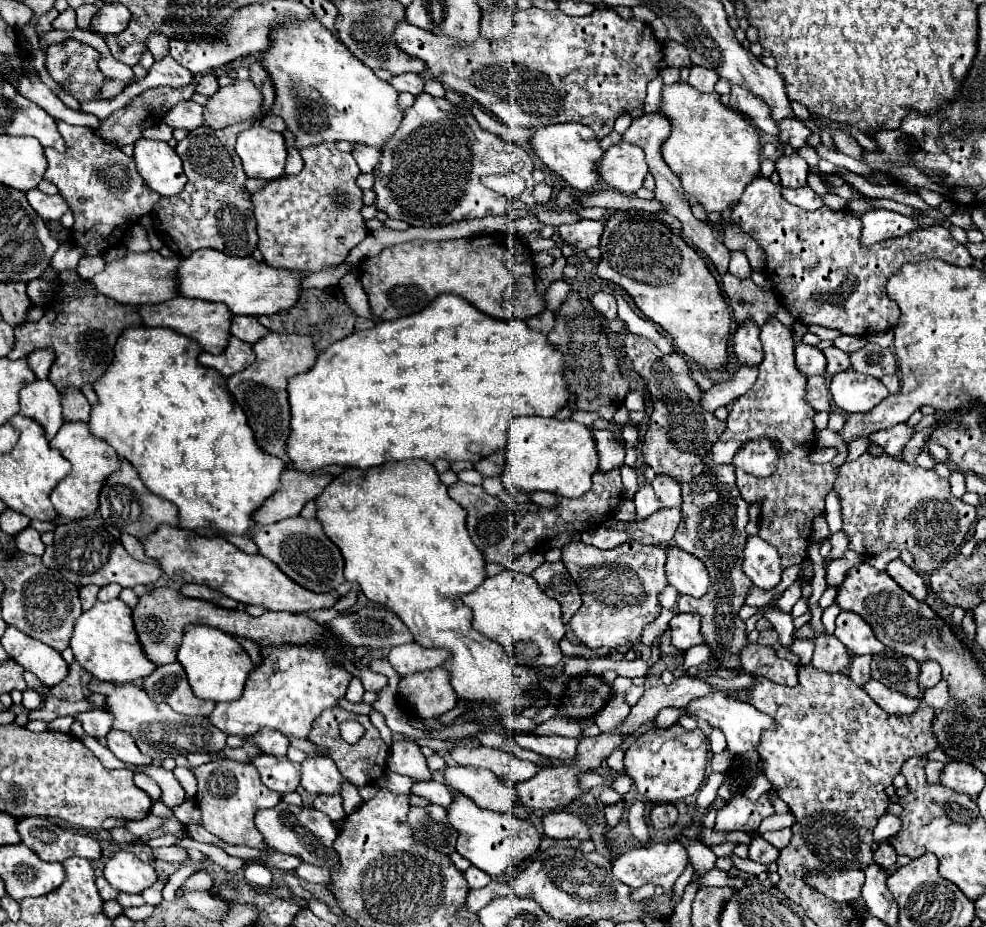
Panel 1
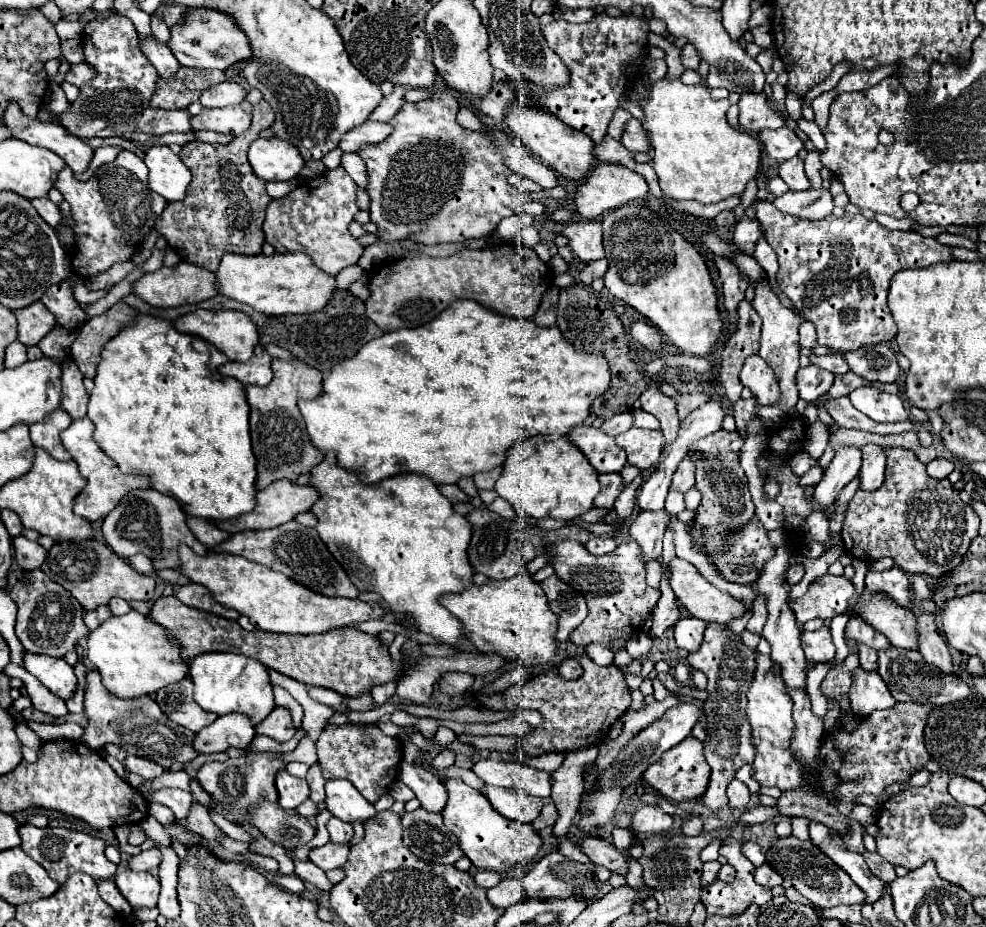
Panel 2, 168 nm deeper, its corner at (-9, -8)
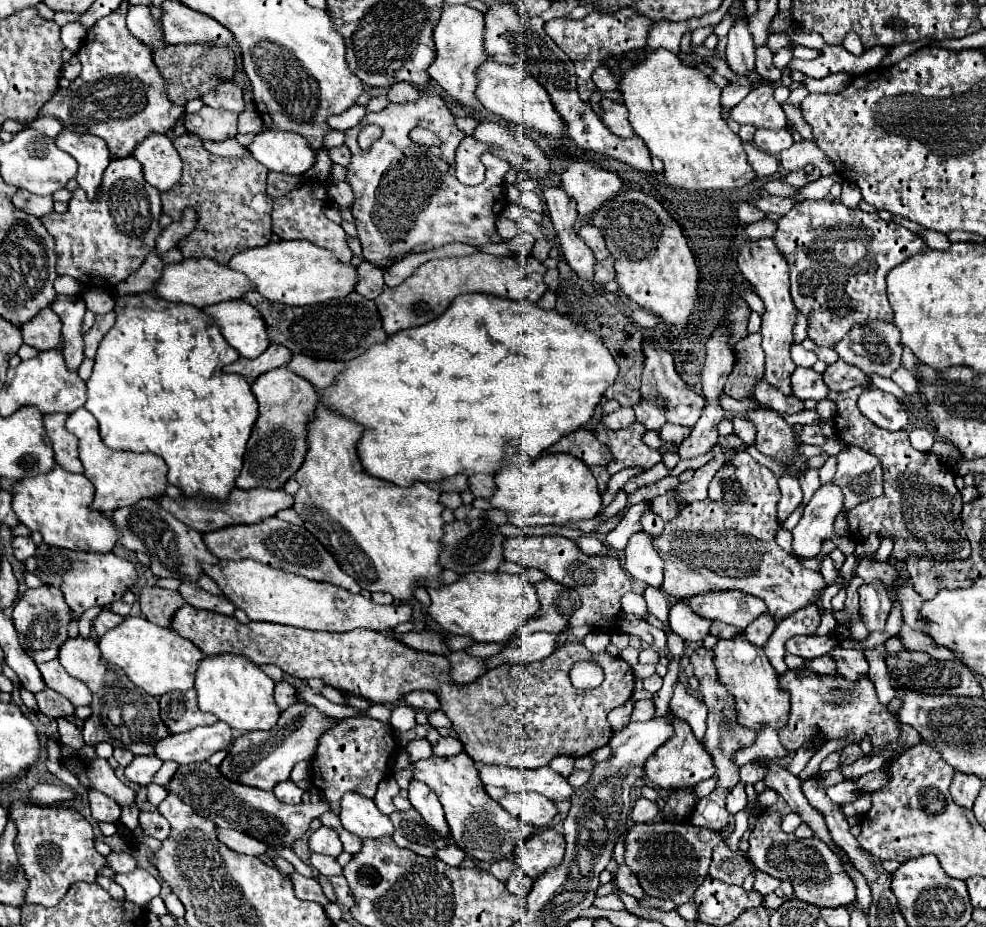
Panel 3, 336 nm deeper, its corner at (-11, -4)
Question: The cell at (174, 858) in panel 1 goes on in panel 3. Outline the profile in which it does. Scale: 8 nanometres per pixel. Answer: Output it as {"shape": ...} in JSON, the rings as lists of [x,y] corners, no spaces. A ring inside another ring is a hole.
{"shape":[[[111,853],[105,857],[105,865],[113,873],[129,873],[137,867],[137,861],[129,853]]]}

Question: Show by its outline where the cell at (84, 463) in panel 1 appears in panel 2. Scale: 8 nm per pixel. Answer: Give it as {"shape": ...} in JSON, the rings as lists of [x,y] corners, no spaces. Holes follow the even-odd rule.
{"shape":[[[79,419],[79,421],[73,421],[67,431],[61,433],[61,441],[63,441],[63,447],[67,449],[67,453],[71,455],[71,459],[79,465],[79,473],[87,479],[87,485],[85,489],[75,497],[75,505],[73,505],[73,511],[87,519],[89,523],[95,523],[99,519],[105,519],[113,507],[119,503],[119,499],[129,493],[131,489],[145,489],[149,487],[149,481],[143,477],[143,475],[125,475],[119,471],[117,463],[113,463],[113,459],[109,459],[99,447],[97,443],[93,441],[93,423],[89,419]]]}

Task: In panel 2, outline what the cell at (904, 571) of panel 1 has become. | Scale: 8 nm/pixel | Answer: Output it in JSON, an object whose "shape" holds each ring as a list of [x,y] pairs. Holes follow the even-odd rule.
{"shape":[[[893,567],[883,573],[869,571],[865,577],[865,587],[869,587],[871,591],[883,591],[883,593],[891,595],[897,603],[903,603],[903,607],[907,607],[907,609],[911,609],[915,605],[909,577],[899,567]]]}

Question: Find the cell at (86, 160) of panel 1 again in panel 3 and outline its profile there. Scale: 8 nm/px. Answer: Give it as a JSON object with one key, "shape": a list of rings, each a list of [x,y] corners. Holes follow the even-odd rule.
{"shape":[[[127,157],[109,163],[95,201],[87,201],[85,193],[75,189],[67,213],[49,213],[39,221],[55,239],[57,275],[69,275],[87,289],[113,289],[155,251],[155,241],[161,235],[159,215],[159,191],[143,179],[139,163]]]}

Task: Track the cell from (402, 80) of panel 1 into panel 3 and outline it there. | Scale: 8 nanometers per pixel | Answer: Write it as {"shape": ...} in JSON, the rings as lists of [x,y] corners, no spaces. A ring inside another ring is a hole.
{"shape":[[[353,105],[353,107],[349,107],[347,111],[343,111],[343,113],[339,113],[339,115],[327,117],[327,125],[329,125],[331,129],[345,131],[345,129],[349,129],[349,127],[353,127],[353,125],[359,125],[363,117],[365,117],[365,107]]]}

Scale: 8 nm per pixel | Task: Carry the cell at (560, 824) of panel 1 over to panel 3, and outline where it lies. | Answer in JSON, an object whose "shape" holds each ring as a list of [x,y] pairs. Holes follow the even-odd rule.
{"shape":[[[619,865],[617,867],[617,871],[615,871],[615,885],[617,885],[617,889],[621,893],[627,893],[627,895],[631,895],[631,897],[635,897],[639,901],[647,897],[647,893],[641,889],[639,881],[635,879],[635,875],[629,871],[627,865]]]}

